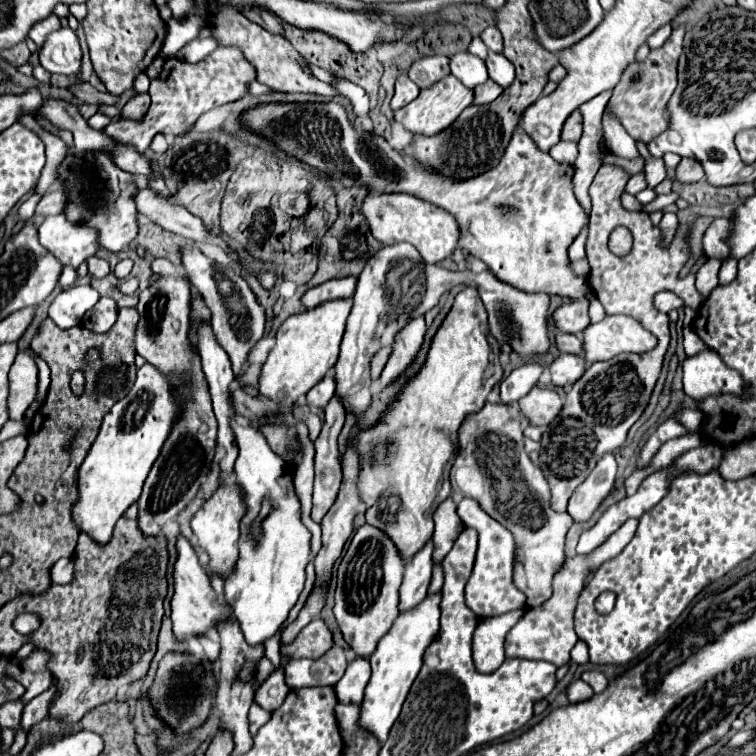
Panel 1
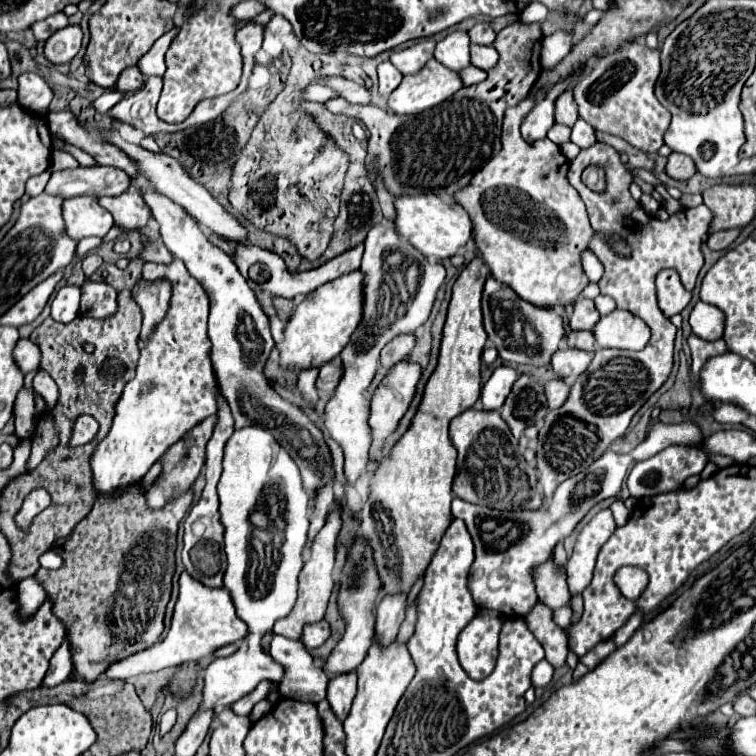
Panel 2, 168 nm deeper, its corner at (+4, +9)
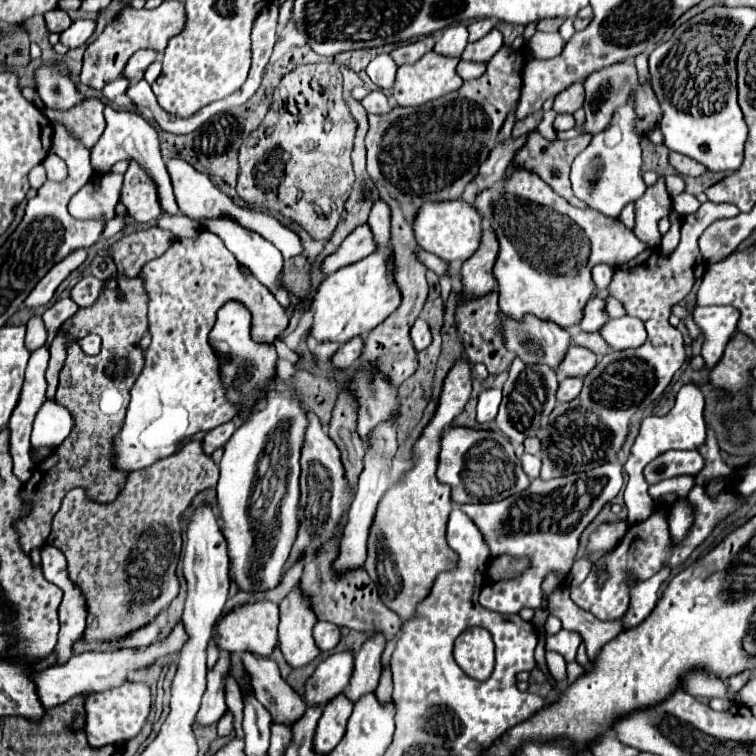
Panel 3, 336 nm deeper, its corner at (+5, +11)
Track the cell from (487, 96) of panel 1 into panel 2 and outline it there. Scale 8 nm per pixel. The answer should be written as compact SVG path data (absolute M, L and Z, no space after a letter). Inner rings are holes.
M468 65L464 71L460 71L460 79L464 85L476 85L476 83L484 81L484 77L486 77L486 73L480 71L478 67L472 67L472 65Z

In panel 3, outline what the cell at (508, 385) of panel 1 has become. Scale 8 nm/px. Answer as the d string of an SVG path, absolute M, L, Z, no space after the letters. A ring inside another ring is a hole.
M493 387L483 389L477 403L477 421L485 423L485 421L495 419L499 403L501 403L501 389L493 389Z

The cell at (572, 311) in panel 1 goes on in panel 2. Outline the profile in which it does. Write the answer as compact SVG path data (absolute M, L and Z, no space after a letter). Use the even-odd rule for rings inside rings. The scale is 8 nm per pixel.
M578 299L574 303L574 313L570 319L570 327L580 331L580 329L588 329L592 331L594 325L600 321L600 313L594 307L592 299Z

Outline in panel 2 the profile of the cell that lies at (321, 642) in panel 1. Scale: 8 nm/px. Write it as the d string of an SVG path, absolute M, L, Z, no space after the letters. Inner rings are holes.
M324 619L318 621L318 623L306 625L304 627L304 633L302 633L302 641L304 641L304 647L306 649L320 647L328 637L330 637L330 625Z

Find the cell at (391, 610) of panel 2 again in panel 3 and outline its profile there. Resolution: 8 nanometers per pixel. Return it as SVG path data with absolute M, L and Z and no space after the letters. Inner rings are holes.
M375 631L359 649L355 657L355 673L349 687L345 689L345 695L351 701L357 701L363 693L377 689L381 675L381 655L385 651L385 645L387 637L381 631Z

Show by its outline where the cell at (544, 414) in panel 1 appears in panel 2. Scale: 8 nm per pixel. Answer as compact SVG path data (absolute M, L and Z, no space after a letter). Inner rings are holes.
M552 379L546 385L546 397L548 397L548 405L550 409L558 409L564 405L564 401L568 399L570 393L570 383L566 379Z

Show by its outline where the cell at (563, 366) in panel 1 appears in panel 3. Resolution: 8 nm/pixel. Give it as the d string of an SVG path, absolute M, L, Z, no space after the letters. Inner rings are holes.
M573 343L567 349L567 355L563 357L563 361L559 365L559 371L563 371L567 377L583 379L595 365L597 365L597 355L591 353L589 349Z

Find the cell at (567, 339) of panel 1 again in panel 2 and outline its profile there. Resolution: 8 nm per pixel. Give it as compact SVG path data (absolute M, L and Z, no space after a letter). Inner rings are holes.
M570 331L568 333L568 347L576 347L576 349L584 349L584 351L596 351L596 339L592 331Z

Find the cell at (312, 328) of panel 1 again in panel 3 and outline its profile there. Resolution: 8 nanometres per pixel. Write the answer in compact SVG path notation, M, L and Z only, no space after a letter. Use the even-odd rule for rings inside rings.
M375 251L365 259L327 275L319 285L315 297L311 299L313 325L309 329L309 335L315 335L319 343L335 341L343 345L345 341L375 329L389 313L393 313L401 303L401 293L391 281L387 281L387 257L389 253Z

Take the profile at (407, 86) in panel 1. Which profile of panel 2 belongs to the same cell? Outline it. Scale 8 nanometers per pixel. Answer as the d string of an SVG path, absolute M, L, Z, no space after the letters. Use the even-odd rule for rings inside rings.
M384 61L378 65L378 91L380 91L380 95L384 95L384 97L390 95L400 85L400 81L402 81L402 73L396 67L392 67L390 61Z

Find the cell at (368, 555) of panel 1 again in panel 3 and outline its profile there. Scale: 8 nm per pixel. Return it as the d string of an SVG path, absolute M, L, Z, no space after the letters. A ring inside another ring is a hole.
M351 651L333 653L325 661L321 661L315 673L305 683L303 699L307 701L307 705L313 703L325 705L327 699L333 699L335 695L345 691L353 675L353 667L355 667L355 657Z

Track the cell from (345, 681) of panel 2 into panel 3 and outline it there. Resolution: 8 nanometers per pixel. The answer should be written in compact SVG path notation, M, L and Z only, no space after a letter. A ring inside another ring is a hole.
M339 693L327 705L323 707L323 715L319 719L317 731L315 731L315 751L317 753L331 753L333 747L341 741L345 733L345 723L353 711L353 701L345 697L345 693Z

